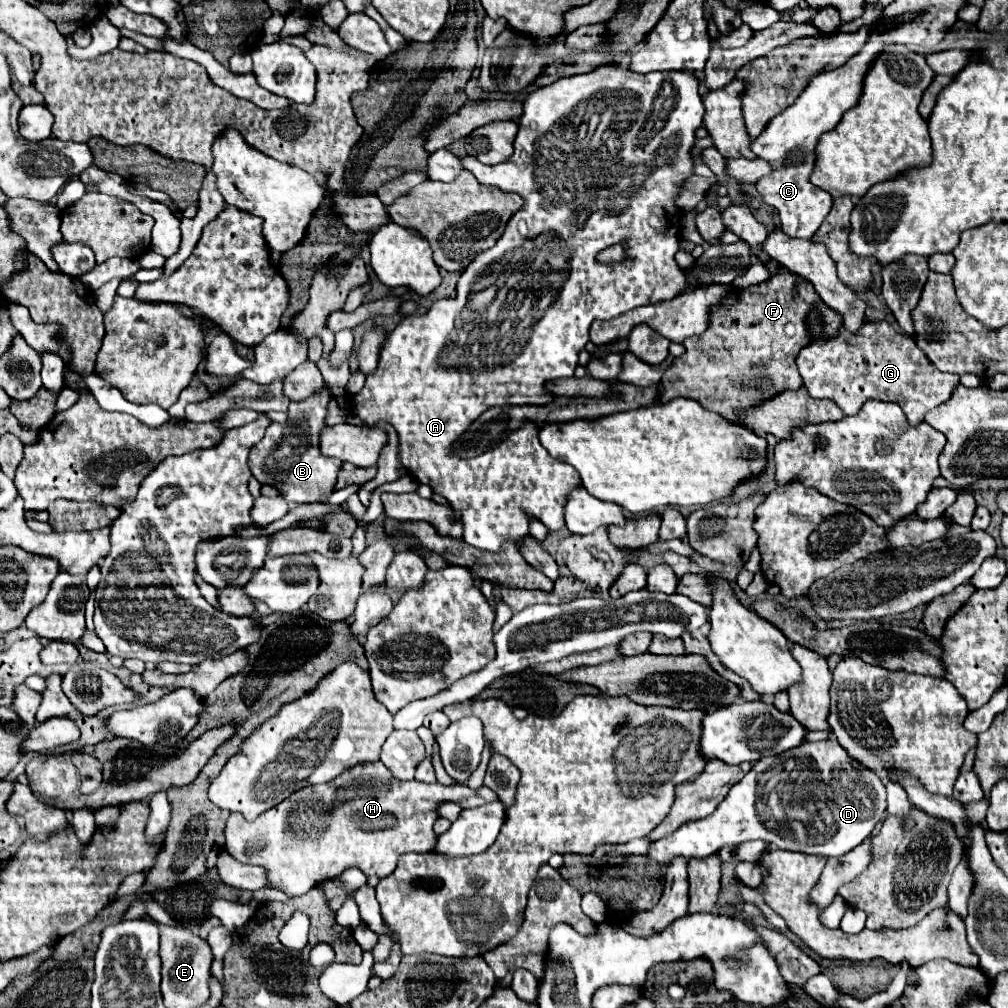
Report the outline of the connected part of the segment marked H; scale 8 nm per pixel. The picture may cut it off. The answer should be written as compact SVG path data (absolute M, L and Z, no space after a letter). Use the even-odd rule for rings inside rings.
M382 761L362 763L362 765L348 769L348 801L346 801L346 789L344 789L344 803L338 801L338 805L334 805L334 809L330 813L326 813L328 827L324 831L320 831L312 837L300 829L300 835L296 835L292 825L288 825L290 799L286 799L280 805L262 813L252 823L244 821L244 817L240 817L240 813L232 813L226 823L226 851L240 863L252 863L252 865L266 867L268 877L276 889L280 889L282 893L286 893L290 897L298 897L298 895L308 893L322 879L324 881L334 879L350 867L360 869L366 877L372 877L372 875L386 877L388 873L392 873L396 869L400 855L410 853L410 851L414 851L414 853L432 851L436 845L436 839L438 839L432 825L440 817L438 807L448 801L458 803L460 807L480 807L480 805L496 801L496 793L492 793L488 787L480 787L478 791L474 791L468 785L446 787L440 783L432 783L432 785L420 783L416 779L400 781L392 775L392 771Z

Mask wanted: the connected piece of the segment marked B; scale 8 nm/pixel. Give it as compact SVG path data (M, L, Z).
M328 383L324 389L300 403L290 403L290 421L270 423L262 441L252 447L248 467L252 477L262 485L274 485L290 503L322 503L336 485L342 461L320 453L320 433L326 427L326 407L332 399Z

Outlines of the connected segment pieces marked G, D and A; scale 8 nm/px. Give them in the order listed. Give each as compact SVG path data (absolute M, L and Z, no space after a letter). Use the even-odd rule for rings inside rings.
M875 320L864 321L862 327L852 333L844 326L841 327L839 334L833 338L823 338L822 326L809 326L808 330L811 336L811 343L804 347L796 359L800 375L804 379L804 387L808 389L808 393L814 399L830 399L834 401L846 415L856 415L860 411L860 407L868 401L868 399L878 399L878 401L892 401L898 403L904 411L904 415L908 417L910 425L918 425L922 423L926 411L942 405L944 401L950 399L952 391L956 389L960 377L952 375L952 373L942 373L938 371L928 357L918 349L918 345L912 341L912 337L898 333L888 321Z
M818 741L818 743L802 743L794 749L788 749L786 753L780 753L776 757L764 757L752 765L748 775L736 783L726 799L716 807L716 811L704 819L694 819L684 823L680 829L676 829L672 835L650 843L646 857L656 863L670 863L674 857L686 857L686 859L700 859L718 853L724 845L740 845L744 841L762 839L766 843L776 843L780 849L788 851L800 851L800 853L812 853L812 855L824 855L824 857L836 857L852 851L856 845L860 845L864 839L870 837L870 833L876 829L876 825L884 819L886 813L886 787L882 779L870 771L868 767L854 761L844 747L840 747L836 741ZM784 801L818 801L818 833L810 835L808 827L802 823L790 823L790 817L786 815L782 803Z
M602 65L596 67L590 73L562 77L554 81L552 85L540 87L524 99L524 109L520 115L520 129L514 141L514 155L498 165L482 165L474 157L464 157L462 167L470 171L482 185L498 187L506 193L518 193L524 199L524 205L510 217L502 237L494 247L488 251L476 255L476 259L462 271L458 283L456 283L456 297L454 299L442 299L436 301L424 315L412 315L404 317L402 323L388 335L388 345L384 345L384 353L380 355L380 365L376 369L376 375L366 377L364 389L352 397L352 413L364 419L368 425L374 425L376 421L384 419L390 425L394 425L398 437L400 437L400 459L402 465L410 471L410 475L428 487L432 487L434 493L442 495L450 501L450 505L462 515L464 521L464 541L486 549L492 553L500 553L502 545L506 541L520 543L526 537L530 537L530 519L542 521L550 531L560 531L566 527L564 521L564 505L568 501L568 495L572 489L580 487L582 481L572 465L566 465L562 461L556 461L550 457L550 453L540 445L538 431L540 425L534 421L526 421L522 427L518 427L514 433L509 433L507 438L498 443L496 447L484 452L472 459L460 459L452 453L452 445L462 437L462 433L490 407L494 405L548 405L556 399L546 389L548 381L560 379L560 377L572 377L574 369L578 365L578 353L586 347L590 341L588 329L594 319L614 319L630 309L642 307L642 305L654 305L660 301L670 301L684 293L690 283L686 279L686 273L678 267L674 255L678 253L678 219L680 211L676 207L676 197L682 191L682 183L692 175L694 159L692 159L692 147L696 139L696 129L702 125L704 117L704 105L700 97L700 83L694 73L682 73L682 71L666 71L666 73L648 73L640 75L630 69L622 69L620 65ZM612 245L624 245L626 257L616 263L600 263L596 257L600 251L612 247Z

